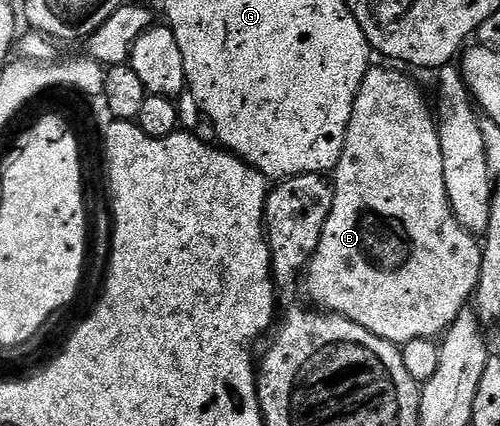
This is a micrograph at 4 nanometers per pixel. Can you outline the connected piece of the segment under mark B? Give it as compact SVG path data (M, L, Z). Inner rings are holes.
M369 66L366 77L358 89L358 97L354 101L354 113L350 117L350 125L346 133L346 141L342 149L342 157L334 172L334 205L330 209L330 217L322 229L322 241L318 241L318 249L312 255L306 268L308 275L308 295L317 308L328 313L344 315L350 321L362 325L370 333L382 337L386 341L403 345L416 338L435 340L443 336L452 322L473 302L478 273L482 273L484 253L477 236L471 235L454 217L454 209L450 205L450 197L446 193L446 173L442 169L442 149L440 148L440 129L434 118L434 111L428 108L420 87L408 75L400 71L391 71L388 67Z

